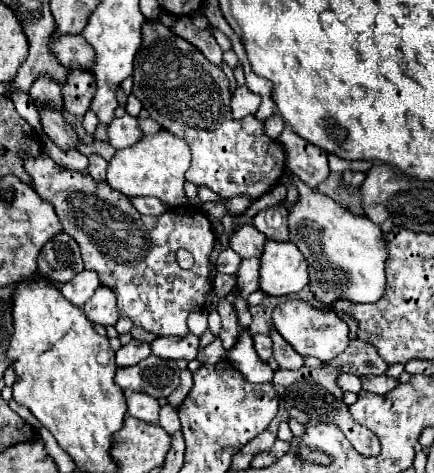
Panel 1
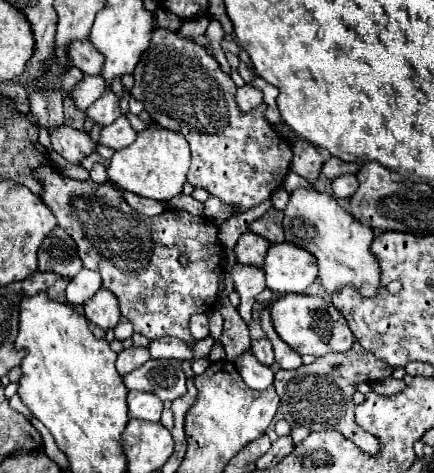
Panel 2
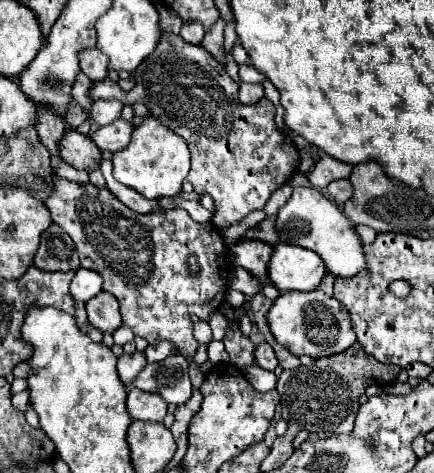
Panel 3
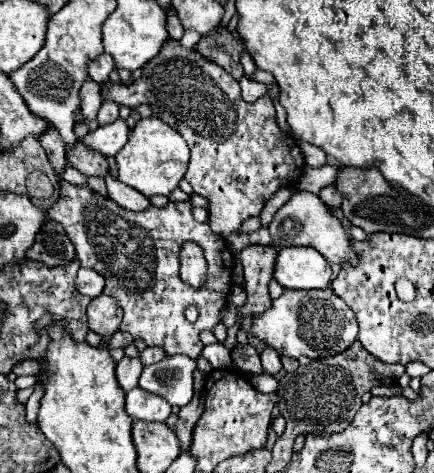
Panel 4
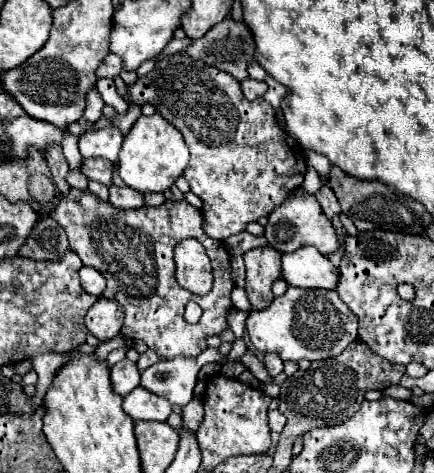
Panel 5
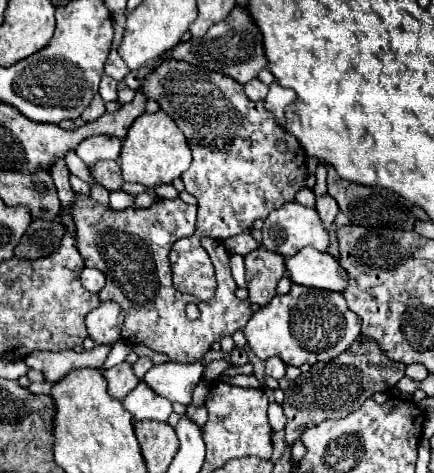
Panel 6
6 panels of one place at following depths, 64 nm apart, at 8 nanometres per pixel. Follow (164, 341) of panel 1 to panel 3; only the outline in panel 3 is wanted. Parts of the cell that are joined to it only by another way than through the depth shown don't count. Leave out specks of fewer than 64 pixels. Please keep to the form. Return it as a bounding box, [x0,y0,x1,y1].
[144,342,176,362]

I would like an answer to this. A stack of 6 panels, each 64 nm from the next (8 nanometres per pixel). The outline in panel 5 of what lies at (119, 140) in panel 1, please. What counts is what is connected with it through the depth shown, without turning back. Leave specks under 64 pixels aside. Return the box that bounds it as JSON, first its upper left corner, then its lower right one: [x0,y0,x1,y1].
[80,126,124,160]

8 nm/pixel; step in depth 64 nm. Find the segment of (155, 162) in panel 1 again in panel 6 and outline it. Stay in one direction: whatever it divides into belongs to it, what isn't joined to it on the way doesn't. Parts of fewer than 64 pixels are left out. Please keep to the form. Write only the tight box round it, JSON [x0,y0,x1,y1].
[120,110,192,188]

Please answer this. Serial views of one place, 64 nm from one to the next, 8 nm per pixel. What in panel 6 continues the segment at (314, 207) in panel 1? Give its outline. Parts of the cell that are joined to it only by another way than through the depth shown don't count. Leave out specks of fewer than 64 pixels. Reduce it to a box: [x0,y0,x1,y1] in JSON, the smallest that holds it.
[264,202,330,258]

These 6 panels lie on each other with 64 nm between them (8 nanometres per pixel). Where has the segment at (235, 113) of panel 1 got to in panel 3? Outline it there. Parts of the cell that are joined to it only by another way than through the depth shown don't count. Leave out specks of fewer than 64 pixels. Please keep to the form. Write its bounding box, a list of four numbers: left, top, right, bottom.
[238,84,264,104]

